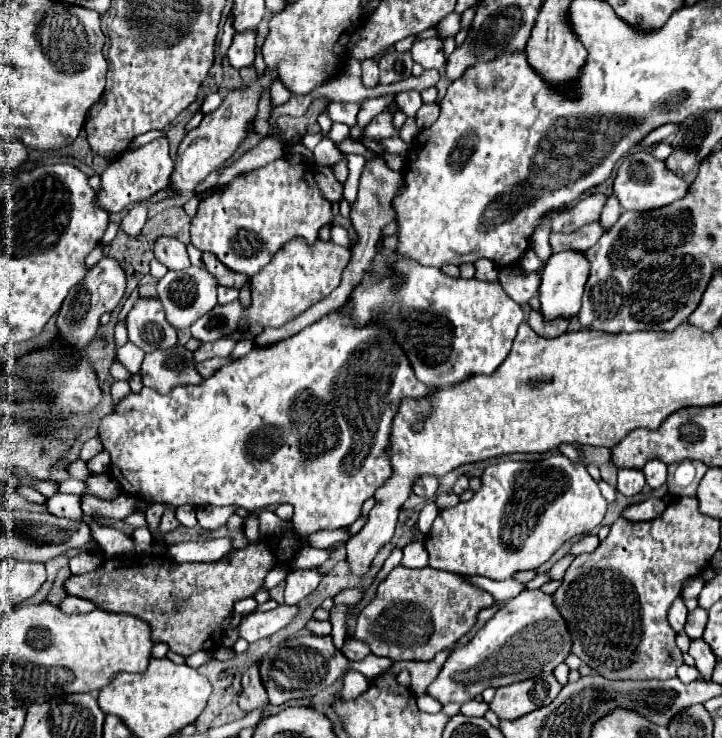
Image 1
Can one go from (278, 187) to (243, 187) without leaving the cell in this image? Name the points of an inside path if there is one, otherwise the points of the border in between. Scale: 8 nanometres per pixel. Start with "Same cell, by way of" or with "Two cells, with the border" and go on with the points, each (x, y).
Same cell, by way of (269, 202)

